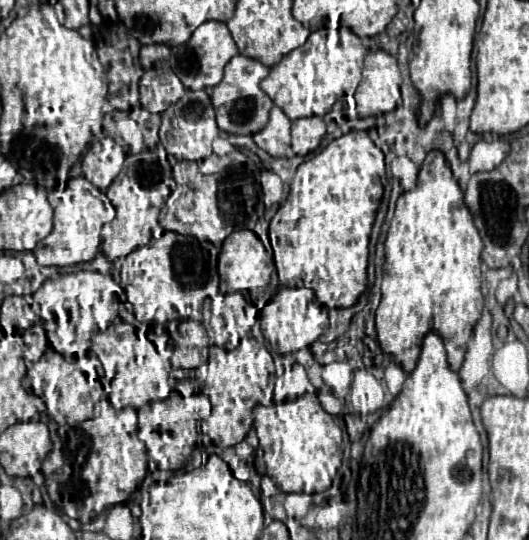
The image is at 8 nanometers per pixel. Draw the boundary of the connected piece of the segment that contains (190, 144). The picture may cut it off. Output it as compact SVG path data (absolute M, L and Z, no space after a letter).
M187 90L185 96L177 104L169 106L161 114L161 120L163 120L161 130L159 130L161 144L177 160L201 160L211 154L211 142L213 138L219 136L219 128L215 124L215 112L211 106L211 98L205 90L197 90L197 92Z

